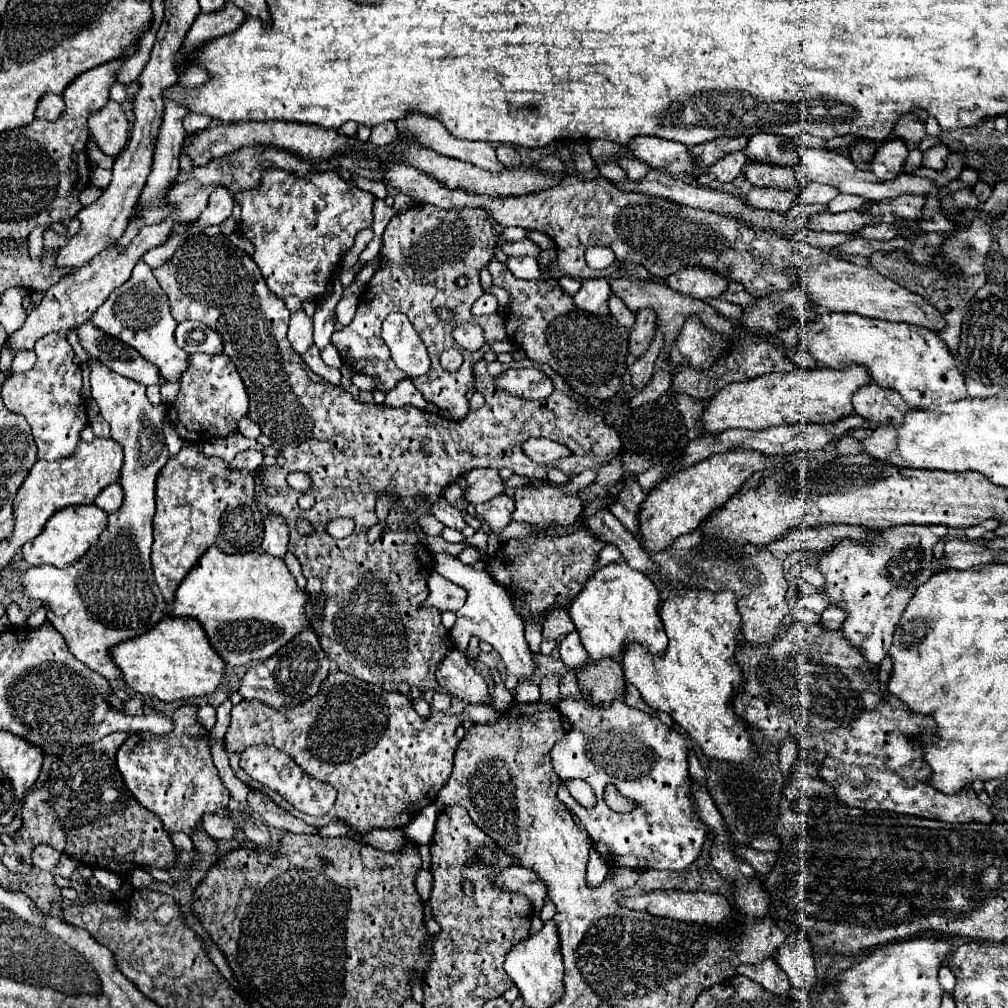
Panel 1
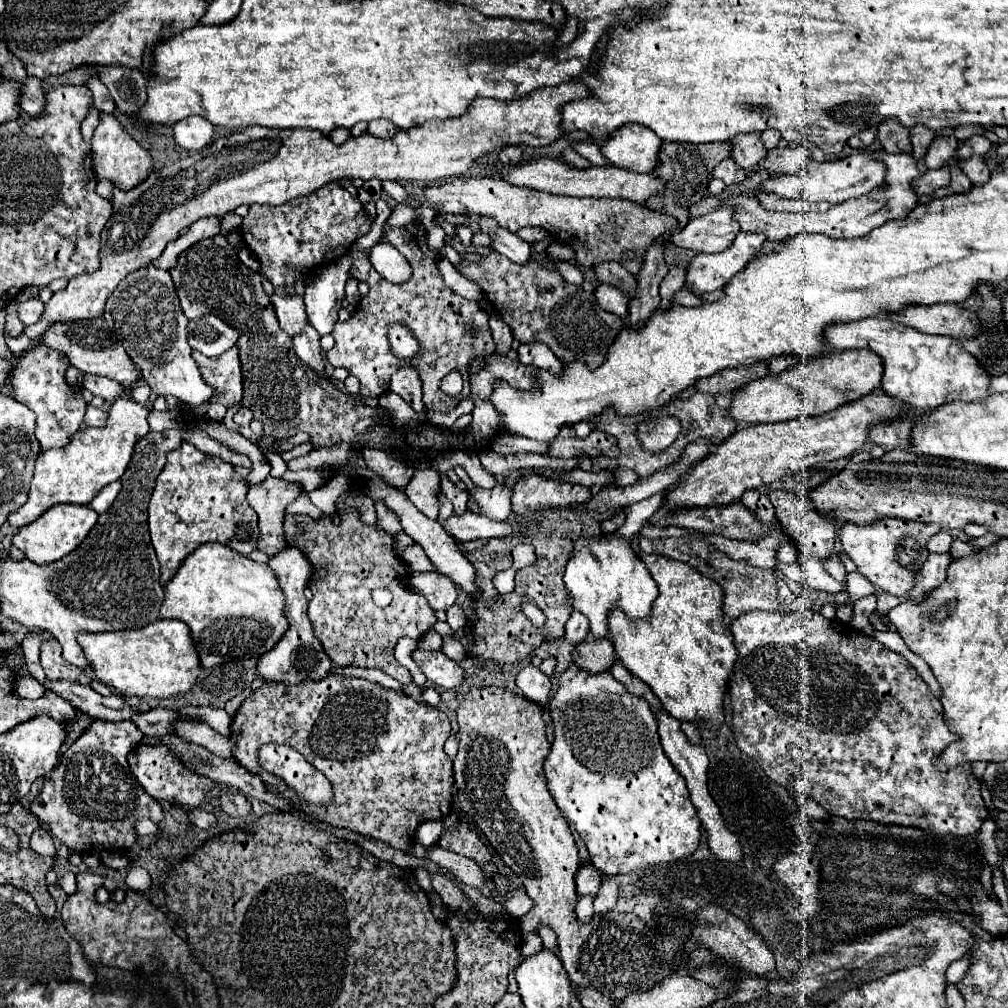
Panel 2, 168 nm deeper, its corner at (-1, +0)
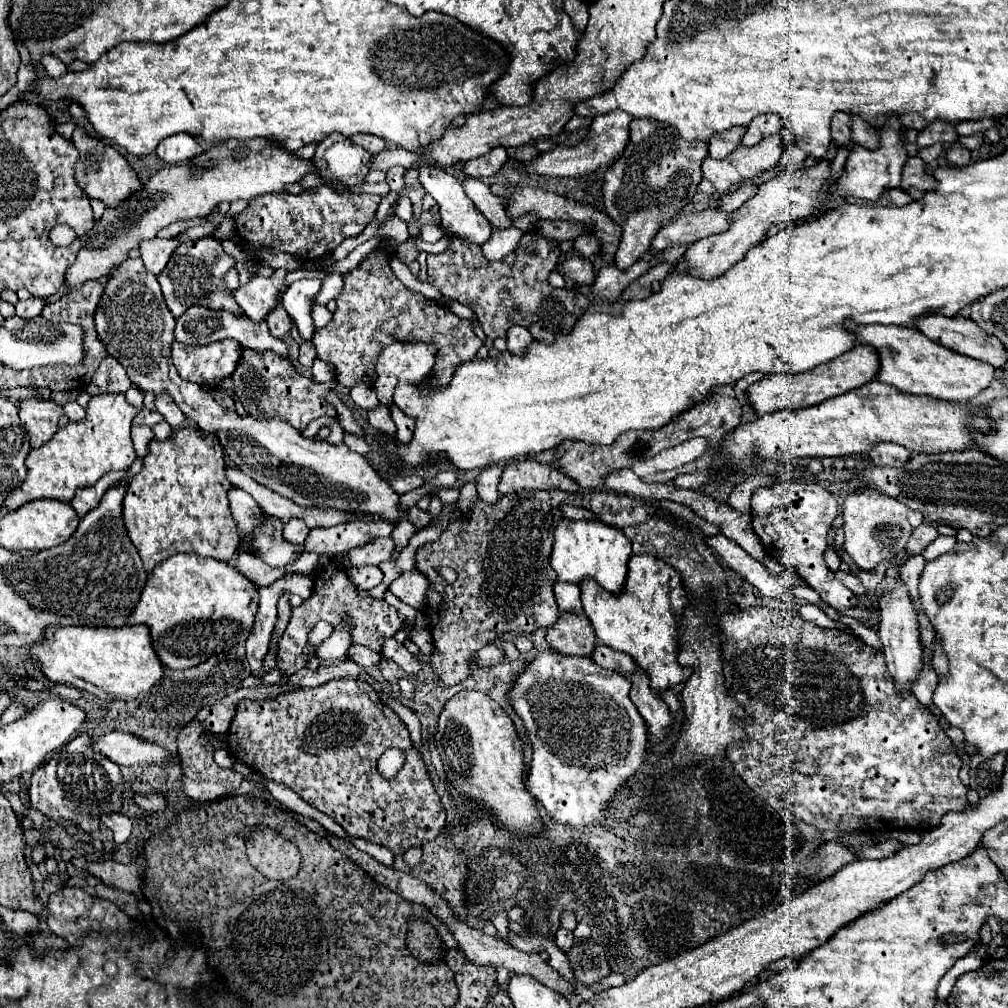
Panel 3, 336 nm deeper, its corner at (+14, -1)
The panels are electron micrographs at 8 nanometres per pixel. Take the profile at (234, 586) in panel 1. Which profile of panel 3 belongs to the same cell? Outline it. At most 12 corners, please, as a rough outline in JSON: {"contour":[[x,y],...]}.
{"contour":[[226,562],[158,564],[128,624],[166,668],[246,642],[258,588]]}

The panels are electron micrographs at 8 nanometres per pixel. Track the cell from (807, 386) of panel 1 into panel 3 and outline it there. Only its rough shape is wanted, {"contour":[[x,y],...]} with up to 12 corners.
{"contour":[[856,344],[808,372],[748,388],[758,416],[808,408],[874,380],[878,352]]}

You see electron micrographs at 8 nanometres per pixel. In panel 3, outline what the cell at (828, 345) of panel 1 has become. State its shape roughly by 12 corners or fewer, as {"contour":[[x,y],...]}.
{"contour":[[856,326],[880,354],[878,380],[908,394],[970,402],[994,366],[916,328]]}

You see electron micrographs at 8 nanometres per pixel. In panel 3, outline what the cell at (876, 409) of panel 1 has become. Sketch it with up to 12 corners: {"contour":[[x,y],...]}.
{"contour":[[876,444],[870,458],[876,466],[902,468],[910,452],[896,444]]}

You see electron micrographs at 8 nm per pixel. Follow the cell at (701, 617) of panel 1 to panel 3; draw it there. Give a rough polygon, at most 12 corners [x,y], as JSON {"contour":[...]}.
{"contour":[[632,556],[622,592],[580,584],[598,642],[630,654],[656,692],[688,680],[676,568]]}

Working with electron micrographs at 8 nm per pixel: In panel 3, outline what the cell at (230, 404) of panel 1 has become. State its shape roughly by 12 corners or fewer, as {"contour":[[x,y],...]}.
{"contour":[[172,344],[180,378],[218,386],[236,370],[242,346]]}

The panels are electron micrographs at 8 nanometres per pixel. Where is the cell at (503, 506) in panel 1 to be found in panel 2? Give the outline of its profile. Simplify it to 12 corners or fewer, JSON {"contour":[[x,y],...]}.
{"contour":[[466,471],[455,473],[475,495],[479,513],[505,521],[511,515],[511,489],[473,485]]}

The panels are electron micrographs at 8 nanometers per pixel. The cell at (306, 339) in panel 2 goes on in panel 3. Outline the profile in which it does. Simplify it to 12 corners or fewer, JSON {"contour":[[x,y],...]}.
{"contour":[[282,304],[268,312],[272,336],[284,338],[290,332],[292,320]]}

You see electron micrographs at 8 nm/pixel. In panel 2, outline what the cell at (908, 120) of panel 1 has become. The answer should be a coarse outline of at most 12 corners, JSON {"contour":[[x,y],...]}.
{"contour":[[899,119],[877,127],[887,153],[911,153],[909,127]]}

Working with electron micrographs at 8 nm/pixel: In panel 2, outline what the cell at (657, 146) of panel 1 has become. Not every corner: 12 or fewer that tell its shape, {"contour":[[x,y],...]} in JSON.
{"contour":[[631,125],[603,141],[615,167],[651,173],[663,139]]}

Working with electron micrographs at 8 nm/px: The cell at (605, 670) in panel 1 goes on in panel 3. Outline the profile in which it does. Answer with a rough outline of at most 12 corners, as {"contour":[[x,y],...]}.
{"contour":[[560,614],[546,630],[554,650],[590,656],[598,642],[590,620]]}

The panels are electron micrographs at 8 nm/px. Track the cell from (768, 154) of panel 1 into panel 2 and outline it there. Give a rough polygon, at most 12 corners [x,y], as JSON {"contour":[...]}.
{"contour":[[775,129],[761,133],[767,149],[775,149],[781,135]]}

